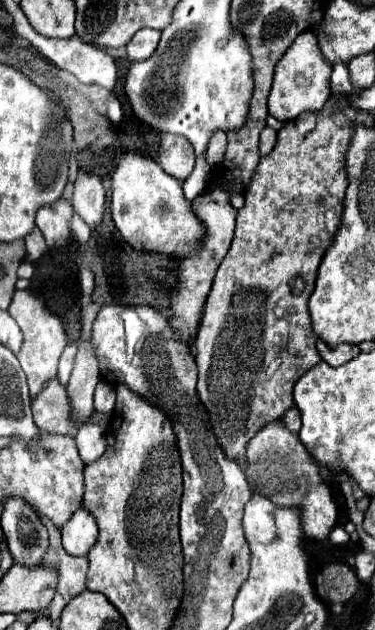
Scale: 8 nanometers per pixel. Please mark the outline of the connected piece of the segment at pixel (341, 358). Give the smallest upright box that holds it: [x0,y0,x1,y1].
[317,340,359,366]

